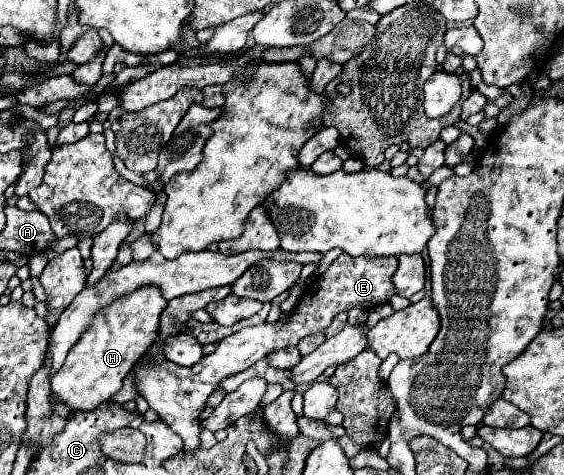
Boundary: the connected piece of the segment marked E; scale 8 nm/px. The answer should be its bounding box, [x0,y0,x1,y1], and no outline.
[135,254,397,452]

